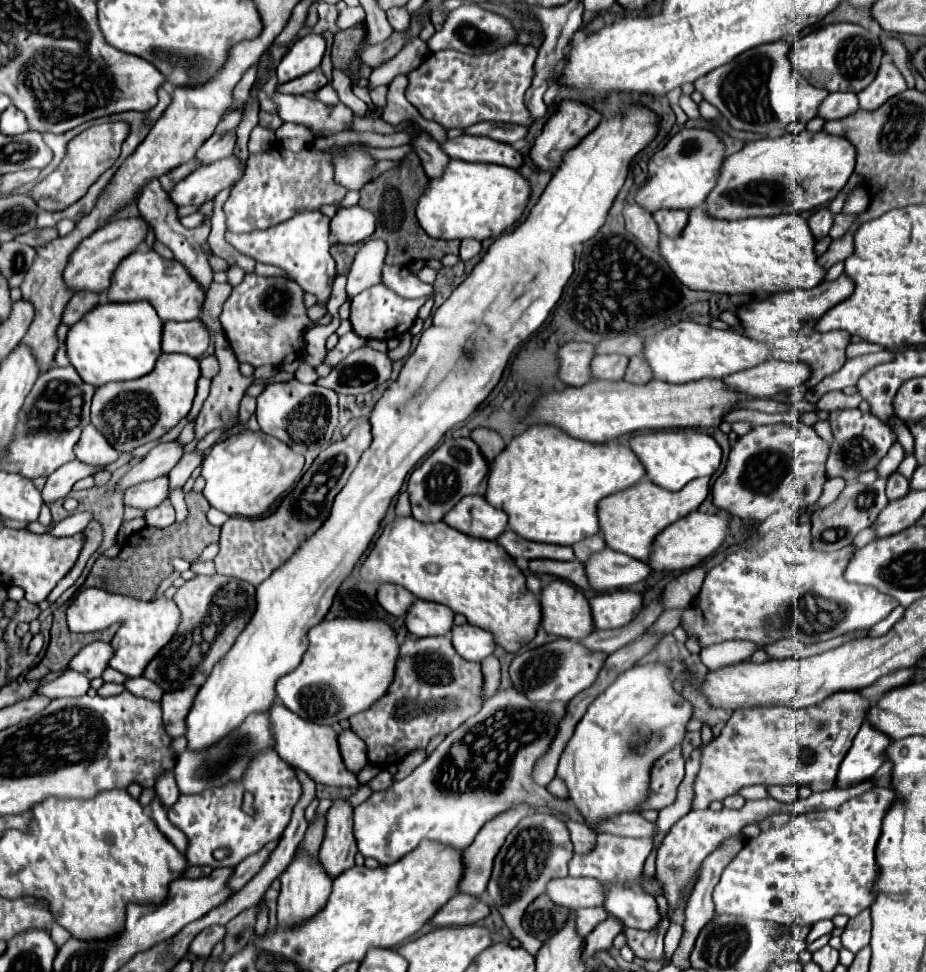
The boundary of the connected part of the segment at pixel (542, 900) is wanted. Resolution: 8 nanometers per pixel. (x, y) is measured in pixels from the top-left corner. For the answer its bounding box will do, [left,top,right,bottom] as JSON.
[523,896,569,942]

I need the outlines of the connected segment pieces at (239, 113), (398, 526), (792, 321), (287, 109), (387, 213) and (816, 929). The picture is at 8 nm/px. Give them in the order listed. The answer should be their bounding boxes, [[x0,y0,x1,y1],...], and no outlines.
[[217,108,243,132],[361,516,541,654],[737,272,855,388],[275,94,353,136],[359,152,459,266],[807,920,833,942]]

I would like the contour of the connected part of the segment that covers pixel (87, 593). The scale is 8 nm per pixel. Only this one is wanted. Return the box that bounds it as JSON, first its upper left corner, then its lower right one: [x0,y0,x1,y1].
[67,588,181,678]

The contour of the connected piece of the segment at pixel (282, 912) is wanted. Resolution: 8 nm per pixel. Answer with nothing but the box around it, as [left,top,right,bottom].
[277,852,333,928]

